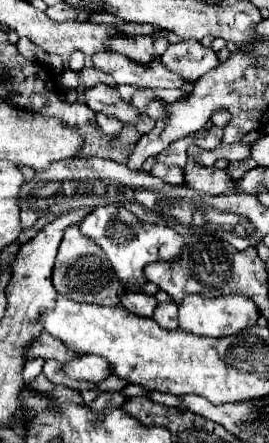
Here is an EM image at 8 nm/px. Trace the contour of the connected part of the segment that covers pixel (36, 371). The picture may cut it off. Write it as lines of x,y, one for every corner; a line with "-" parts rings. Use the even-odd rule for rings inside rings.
33,358
29,362
25,362
25,368
23,368
23,380
25,384
29,384
33,378
37,378
41,374
41,368
43,368
43,358

